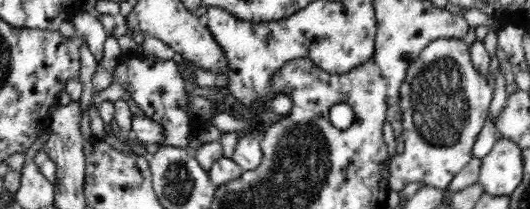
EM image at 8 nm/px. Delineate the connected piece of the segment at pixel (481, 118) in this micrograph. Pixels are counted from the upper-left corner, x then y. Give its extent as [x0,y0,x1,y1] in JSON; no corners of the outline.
[389,39,494,191]

